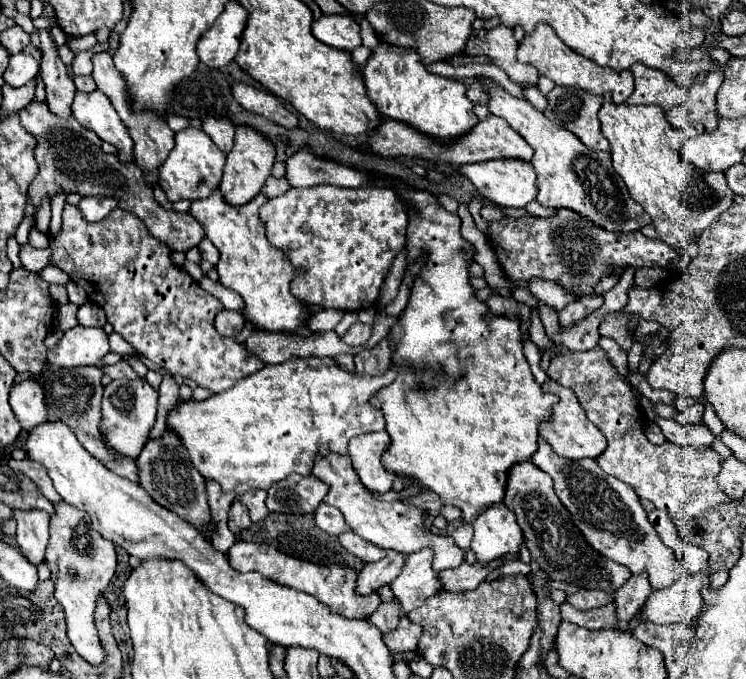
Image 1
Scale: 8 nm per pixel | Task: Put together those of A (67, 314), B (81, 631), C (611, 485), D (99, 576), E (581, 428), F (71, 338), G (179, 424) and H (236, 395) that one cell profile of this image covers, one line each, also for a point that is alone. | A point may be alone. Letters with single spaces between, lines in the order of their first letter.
A
B D
C
E
F
G H

